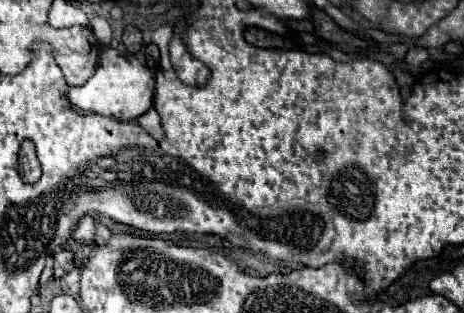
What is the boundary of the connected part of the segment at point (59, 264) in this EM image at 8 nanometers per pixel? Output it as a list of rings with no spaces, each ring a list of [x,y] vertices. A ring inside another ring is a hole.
[[[61,250],[57,254],[53,254],[53,278],[61,278],[65,276],[69,270],[73,268],[73,254],[67,250]]]

